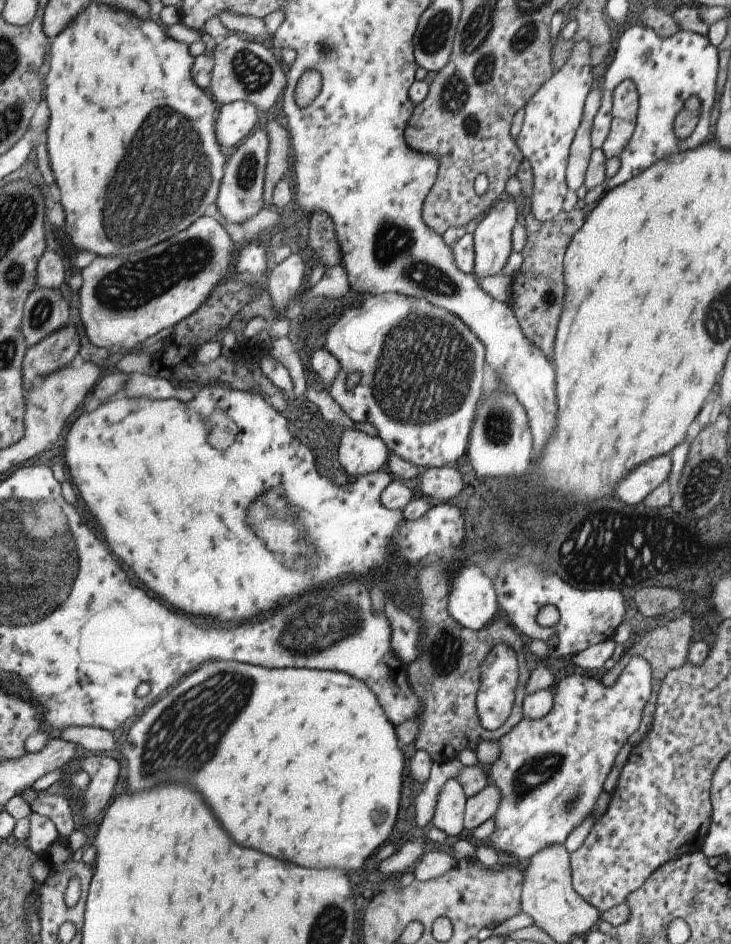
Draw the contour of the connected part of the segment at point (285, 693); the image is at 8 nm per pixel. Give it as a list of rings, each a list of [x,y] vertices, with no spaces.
[[[206,662],[196,672],[188,674],[168,696],[146,710],[140,720],[128,730],[122,754],[128,768],[130,790],[144,790],[162,782],[188,782],[210,802],[214,814],[220,818],[226,832],[240,842],[262,850],[274,858],[286,858],[308,868],[344,868],[358,870],[364,861],[386,843],[392,833],[400,810],[402,776],[406,760],[396,736],[395,725],[386,717],[377,695],[361,679],[339,671],[306,668],[270,670],[240,662]]]

